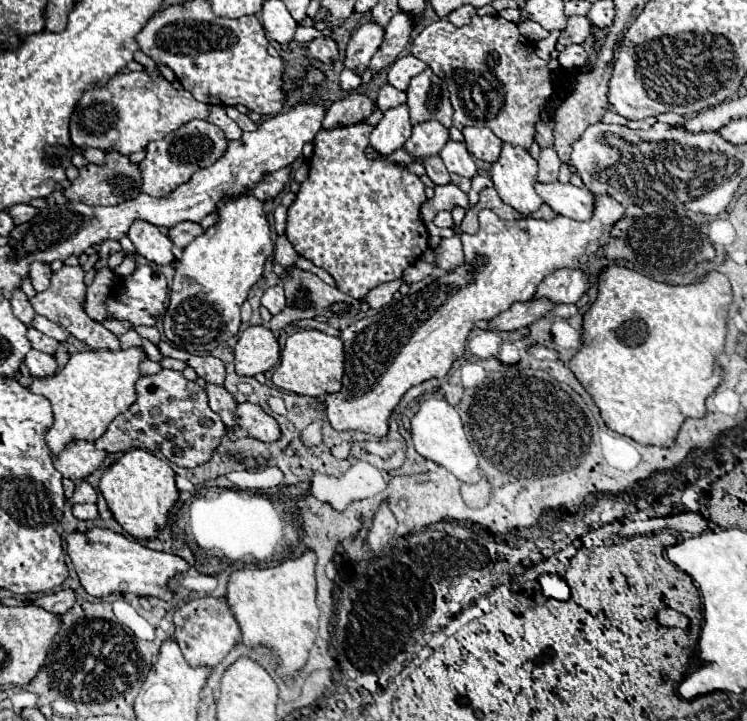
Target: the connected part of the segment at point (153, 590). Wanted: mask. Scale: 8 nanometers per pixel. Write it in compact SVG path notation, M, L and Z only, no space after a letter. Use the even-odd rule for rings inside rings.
M91 528L87 532L73 532L67 536L67 554L79 574L83 588L91 596L107 598L109 594L135 594L153 596L165 602L173 600L169 580L189 570L189 562L181 556L151 550L133 538L115 534L105 528Z

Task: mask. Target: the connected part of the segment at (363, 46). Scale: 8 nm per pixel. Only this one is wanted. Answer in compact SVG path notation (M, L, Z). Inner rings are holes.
M365 22L361 24L349 44L347 44L347 50L345 50L345 60L343 60L343 66L349 68L349 70L355 70L357 74L363 74L365 68L369 66L369 60L371 56L377 52L377 48L381 46L381 40L383 40L383 28L379 28L377 24L373 22Z

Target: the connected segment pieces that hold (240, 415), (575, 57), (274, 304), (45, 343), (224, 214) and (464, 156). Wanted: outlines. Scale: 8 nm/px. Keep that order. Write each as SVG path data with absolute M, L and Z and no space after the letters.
M243 402L235 408L237 424L251 436L261 442L275 442L281 438L279 424L273 416L269 416L261 406Z
M571 44L563 52L559 52L559 62L563 68L579 68L587 62L587 58L587 50L579 44Z
M281 284L269 288L263 298L261 298L261 304L271 312L271 314L279 314L283 308L285 308L285 290Z
M29 328L29 330L27 330L27 338L29 338L29 342L31 342L31 346L33 346L35 350L41 350L41 352L45 352L45 354L55 354L55 350L57 350L57 346L59 346L57 340L41 334L41 332L35 330L35 328Z
M253 194L241 196L241 200L223 200L217 208L219 222L199 238L195 238L181 254L175 280L171 286L169 306L163 316L163 332L167 340L189 354L209 354L219 344L227 342L231 336L239 332L239 310L241 304L247 300L247 292L251 286L261 278L265 260L273 254L273 244L269 238L269 224L263 216L263 202L257 200Z
M449 140L449 142L445 144L445 148L441 150L439 156L441 156L441 160L443 160L443 164L447 166L449 172L455 172L455 174L465 176L465 178L469 178L469 180L475 178L477 166L475 166L475 162L473 162L473 158L471 158L471 154L467 152L467 148L465 148L463 142L453 142L453 140Z

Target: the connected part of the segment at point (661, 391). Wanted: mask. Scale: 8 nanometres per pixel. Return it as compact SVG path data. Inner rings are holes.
M607 266L603 270L599 296L583 316L583 346L571 360L571 372L597 404L607 428L643 446L669 448L687 418L703 418L707 414L705 398L721 382L719 356L725 346L731 300L731 284L719 272L709 272L697 284L669 286L623 266Z

